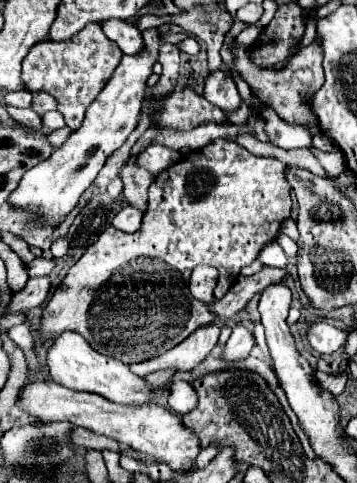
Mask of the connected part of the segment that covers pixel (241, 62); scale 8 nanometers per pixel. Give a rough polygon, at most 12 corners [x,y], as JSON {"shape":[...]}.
{"shape":[[236,48],[242,78],[294,126],[316,126],[306,100],[324,84],[322,48],[302,48],[288,68],[260,70]]}

